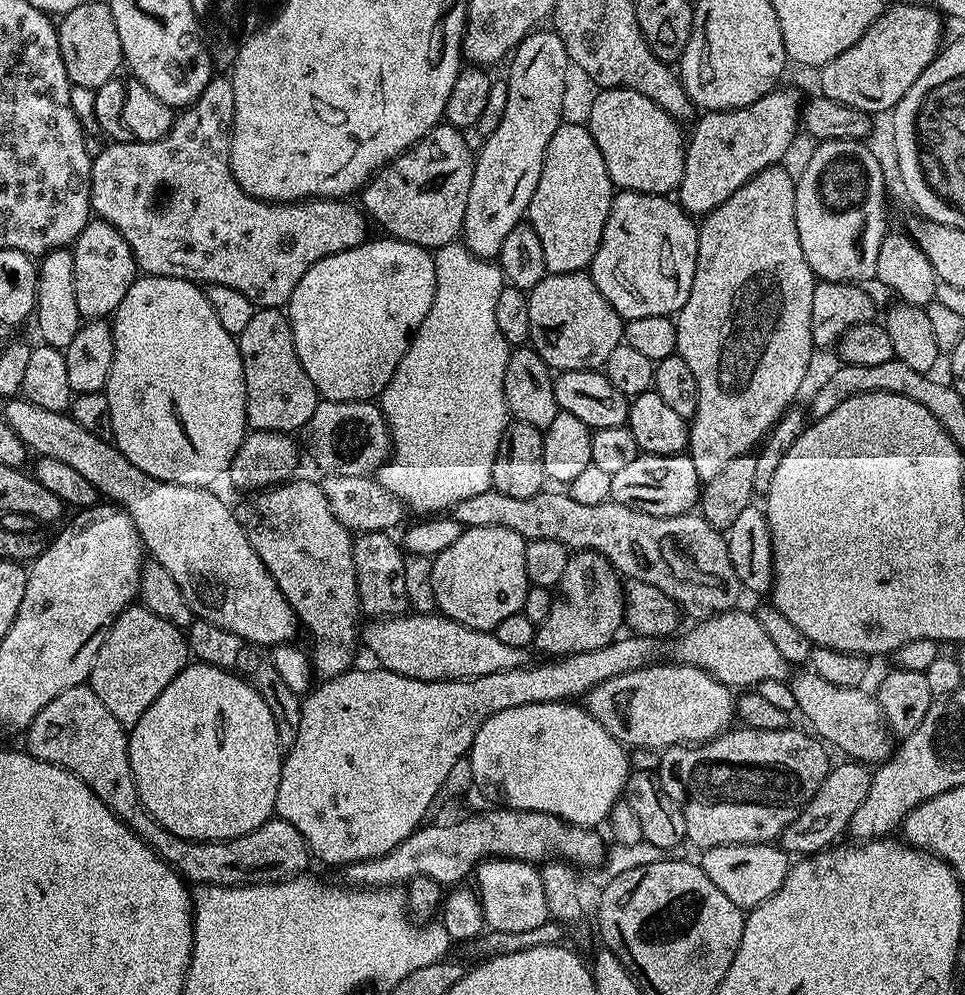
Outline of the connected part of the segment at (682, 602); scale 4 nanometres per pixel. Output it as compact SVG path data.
M489 490L482 494L474 494L474 498L466 498L458 502L450 510L453 520L464 528L481 528L482 526L498 526L514 530L525 540L550 538L554 542L562 542L570 550L578 552L601 552L607 560L616 567L621 577L628 580L650 582L650 586L658 586L662 594L679 604L685 613L688 612L697 621L706 620L710 616L717 616L719 612L730 612L737 607L736 599L742 593L742 585L738 574L734 574L734 566L730 562L727 539L706 522L699 514L685 514L683 516L651 516L631 508L625 504L618 504L608 499L598 506L586 506L582 502L574 502L567 491L545 490L534 494L530 498L510 498L510 494L502 494Z

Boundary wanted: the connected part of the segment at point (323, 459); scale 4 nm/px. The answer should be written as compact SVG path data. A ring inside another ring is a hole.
M321 399L314 414L306 426L308 444L312 447L312 456L321 468L321 473L329 476L367 476L375 473L384 465L393 451L392 432L386 418L380 412L380 405L366 400L326 400Z

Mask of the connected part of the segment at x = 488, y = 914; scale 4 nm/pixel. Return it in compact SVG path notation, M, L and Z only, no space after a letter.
M507 858L481 860L474 869L474 887L480 897L485 925L494 931L530 931L550 920L546 906L546 894L542 894L542 878L529 861Z

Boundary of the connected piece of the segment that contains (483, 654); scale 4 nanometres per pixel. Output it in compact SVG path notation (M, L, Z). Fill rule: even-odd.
M417 612L401 614L387 618L372 618L363 625L362 644L372 651L372 656L379 667L406 678L419 680L469 680L486 674L498 674L506 670L523 668L529 663L529 649L518 646L506 646L495 634L495 631L483 632L474 630L462 622L452 620L449 616L436 612Z

